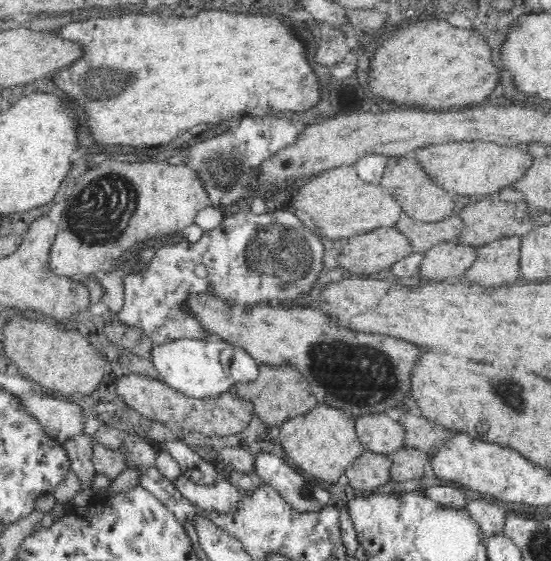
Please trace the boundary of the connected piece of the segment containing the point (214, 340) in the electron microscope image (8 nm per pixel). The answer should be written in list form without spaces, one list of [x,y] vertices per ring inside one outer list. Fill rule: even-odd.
[[[205,333],[202,338],[178,338],[155,344],[150,351],[153,372],[170,387],[195,398],[216,396],[233,391],[232,385],[238,380],[253,380],[257,374],[258,363],[241,347],[222,340],[220,337]]]

